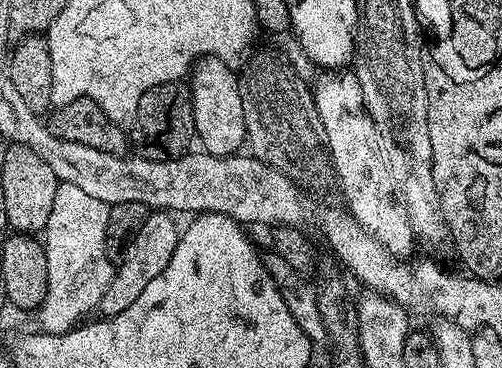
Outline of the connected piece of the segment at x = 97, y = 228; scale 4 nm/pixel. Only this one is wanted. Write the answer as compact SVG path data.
M61 190L53 198L53 214L49 214L45 229L47 293L37 312L42 331L55 336L67 332L86 317L86 312L98 309L116 270L112 253L107 250L110 213L108 204L84 192Z

